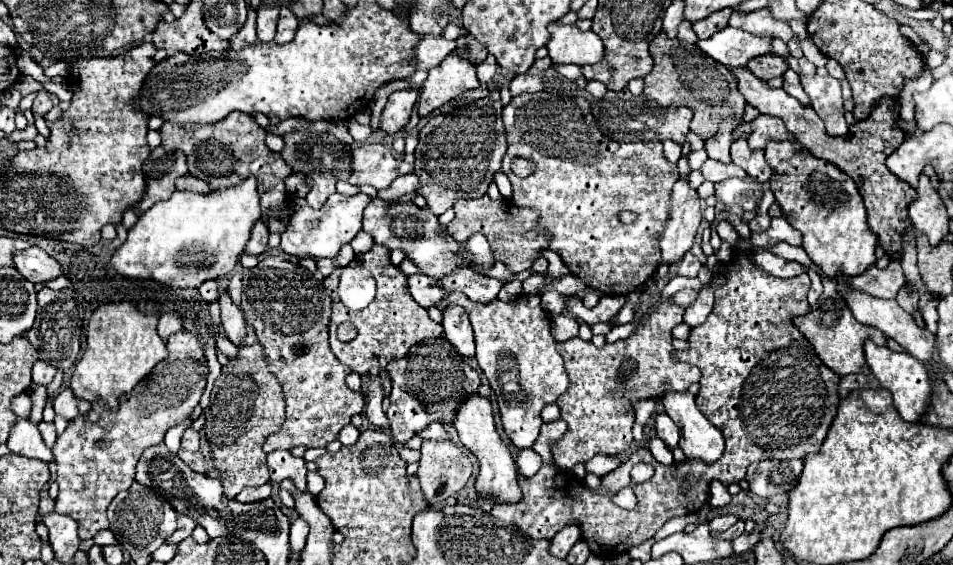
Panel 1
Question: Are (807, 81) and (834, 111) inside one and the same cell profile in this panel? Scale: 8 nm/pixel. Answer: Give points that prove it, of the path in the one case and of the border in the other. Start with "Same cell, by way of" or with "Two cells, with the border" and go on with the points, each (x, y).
Same cell, by way of (826, 103)

